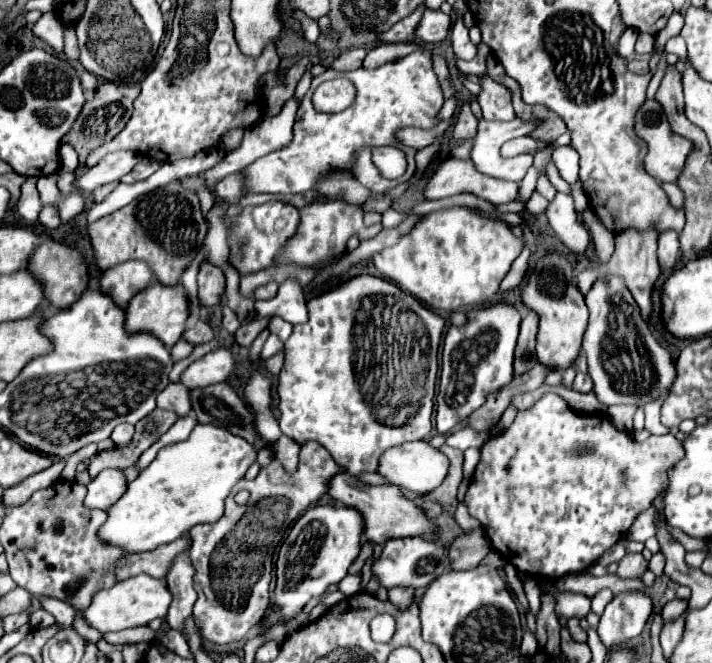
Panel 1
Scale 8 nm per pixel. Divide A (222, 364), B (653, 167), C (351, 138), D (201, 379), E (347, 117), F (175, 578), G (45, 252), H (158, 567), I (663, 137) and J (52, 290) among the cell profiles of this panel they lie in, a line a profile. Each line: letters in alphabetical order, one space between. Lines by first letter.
A D
B I
C E
F
G J
H

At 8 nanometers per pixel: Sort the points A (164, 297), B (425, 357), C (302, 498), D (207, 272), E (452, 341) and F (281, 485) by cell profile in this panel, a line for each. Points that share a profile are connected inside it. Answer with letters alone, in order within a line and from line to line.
A
B
C F
D
E

